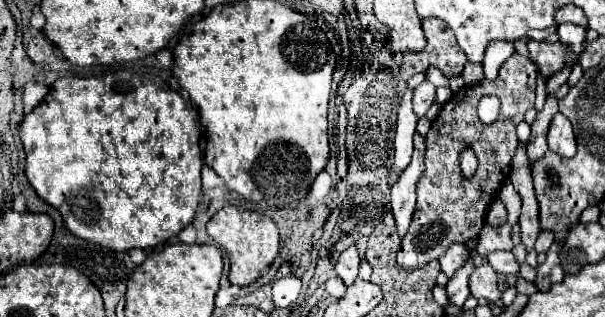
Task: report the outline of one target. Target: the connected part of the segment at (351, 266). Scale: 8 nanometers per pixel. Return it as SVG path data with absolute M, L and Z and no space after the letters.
M357 245L347 247L339 255L335 271L345 281L345 285L351 285L357 279L357 271L359 271L359 251L357 251Z

